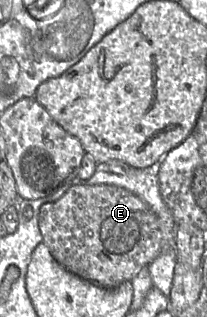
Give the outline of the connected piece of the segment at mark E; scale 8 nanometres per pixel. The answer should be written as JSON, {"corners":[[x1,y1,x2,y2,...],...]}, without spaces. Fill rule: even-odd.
{"corners":[[98,184,98,185,72,185,66,192,55,202,45,203,39,209,38,215,39,230,43,237,43,243,47,245,53,258,66,270,79,276,80,278,95,283,104,288,115,288,126,281,132,281,132,279,138,274,138,272,145,266,149,266,153,261,160,257,170,248,172,245,165,245,165,240,159,229,159,217,150,208,150,206,144,202,140,197,132,192,113,185]]}

